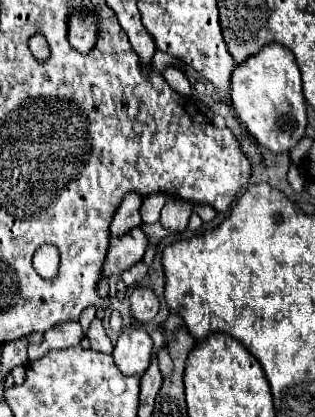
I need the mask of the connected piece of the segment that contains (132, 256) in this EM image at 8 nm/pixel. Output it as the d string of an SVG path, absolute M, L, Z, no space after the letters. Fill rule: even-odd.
M135 227L121 237L111 235L109 253L107 253L105 265L103 265L103 277L121 275L123 271L127 271L135 263L139 263L143 259L145 251L147 251L147 237L141 231L141 227Z

